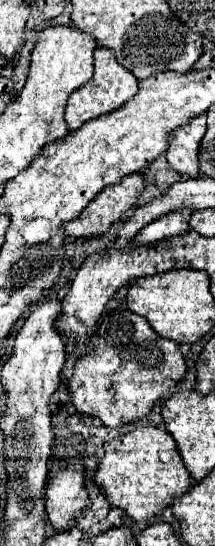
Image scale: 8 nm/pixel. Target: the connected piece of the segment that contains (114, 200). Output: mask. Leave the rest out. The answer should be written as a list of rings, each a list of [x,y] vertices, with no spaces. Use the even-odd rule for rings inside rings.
[[[142,172],[128,174],[122,178],[122,182],[106,186],[86,208],[84,212],[64,224],[64,230],[68,236],[100,236],[114,222],[118,222],[138,200],[146,186],[146,176]]]

